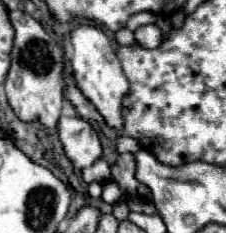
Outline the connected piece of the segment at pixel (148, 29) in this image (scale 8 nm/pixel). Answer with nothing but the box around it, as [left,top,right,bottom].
[134,25,162,49]

